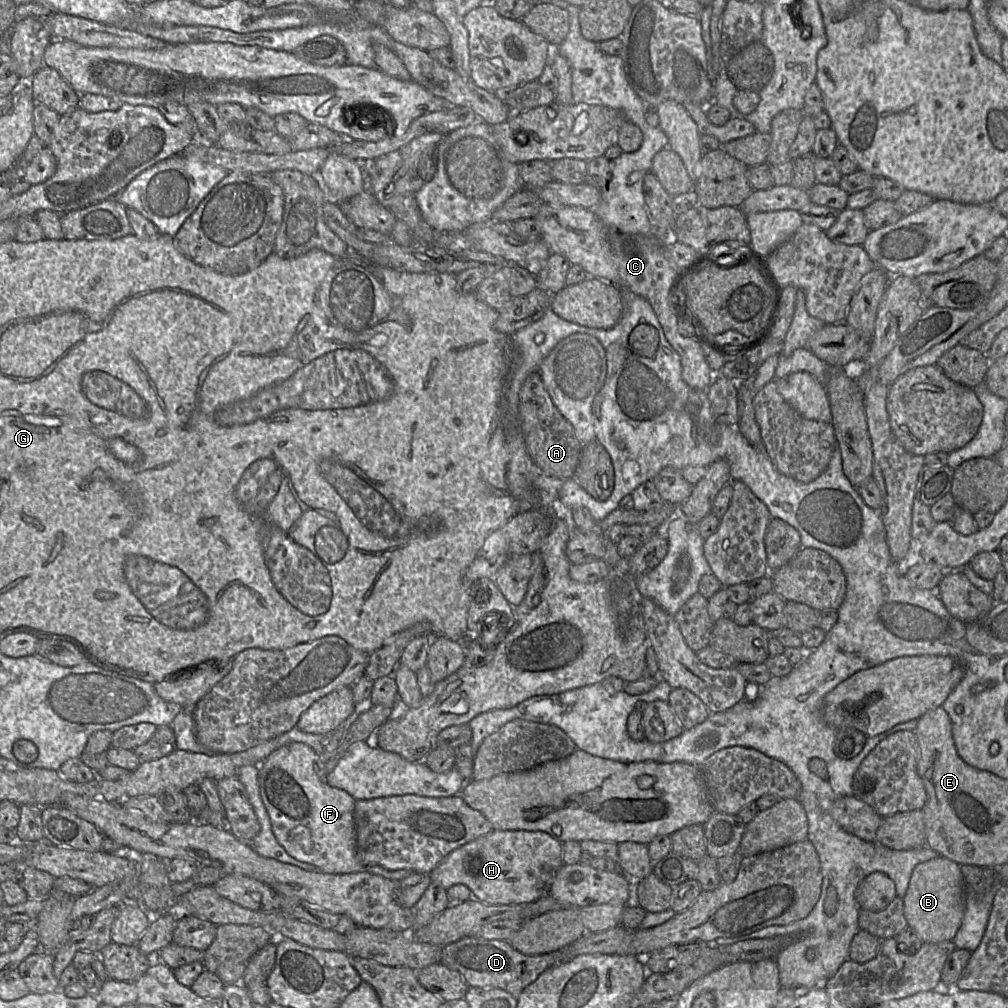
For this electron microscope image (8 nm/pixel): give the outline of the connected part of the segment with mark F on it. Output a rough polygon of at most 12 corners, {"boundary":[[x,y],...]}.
{"boundary":[[301,742],[258,767],[278,843],[328,874],[364,871],[356,800]]}

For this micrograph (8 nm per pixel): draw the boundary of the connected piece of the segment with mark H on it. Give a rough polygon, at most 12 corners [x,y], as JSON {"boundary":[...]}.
{"boundary":[[492,830],[429,874],[485,904],[527,904],[563,866],[543,831]]}

